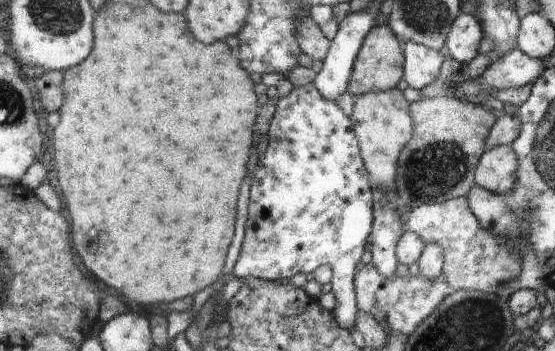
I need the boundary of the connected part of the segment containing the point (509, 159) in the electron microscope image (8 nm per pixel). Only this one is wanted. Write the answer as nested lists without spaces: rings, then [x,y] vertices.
[[[511,146],[485,150],[476,170],[476,185],[492,194],[508,194],[518,181],[518,156]]]

